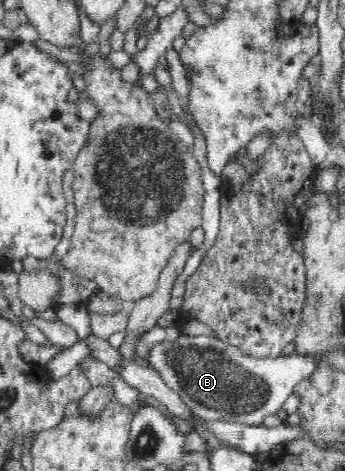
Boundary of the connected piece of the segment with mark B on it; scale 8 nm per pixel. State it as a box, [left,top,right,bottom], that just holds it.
[147,334,315,426]

